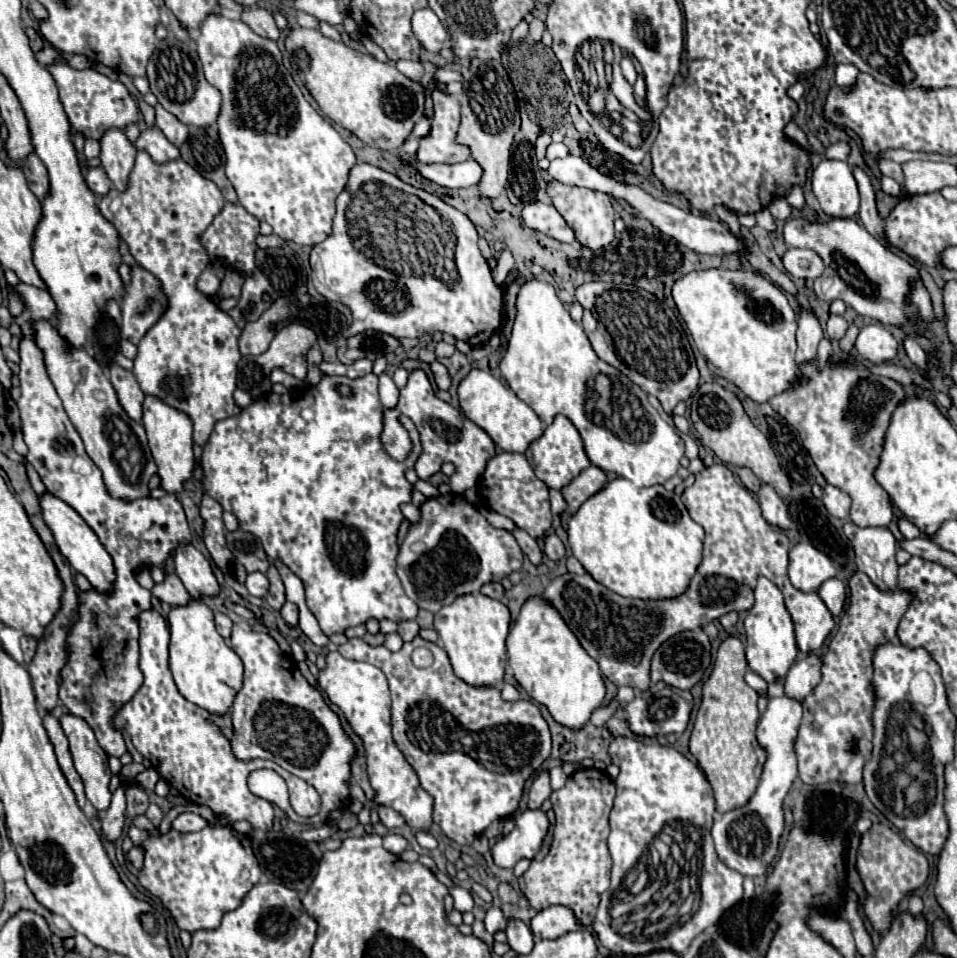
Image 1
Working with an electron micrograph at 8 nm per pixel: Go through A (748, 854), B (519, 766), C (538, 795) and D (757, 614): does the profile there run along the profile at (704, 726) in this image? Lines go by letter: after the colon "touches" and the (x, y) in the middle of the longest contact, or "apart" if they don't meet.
A: touches (759, 766)
B: apart
C: apart
D: touches (745, 654)

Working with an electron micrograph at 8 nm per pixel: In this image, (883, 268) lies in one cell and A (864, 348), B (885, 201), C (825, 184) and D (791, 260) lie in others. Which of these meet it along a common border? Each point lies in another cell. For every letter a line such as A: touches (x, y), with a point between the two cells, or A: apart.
A: touches (880, 323)
B: apart
C: touches (840, 217)
D: touches (816, 253)

